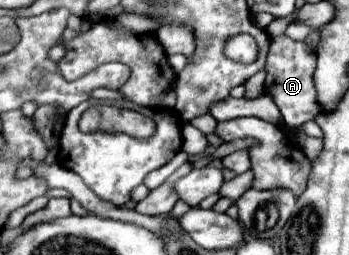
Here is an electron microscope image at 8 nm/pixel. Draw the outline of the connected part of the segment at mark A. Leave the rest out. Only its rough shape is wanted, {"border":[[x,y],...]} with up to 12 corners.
{"border":[[271,40],[265,92],[295,130],[319,114],[313,48]]}

